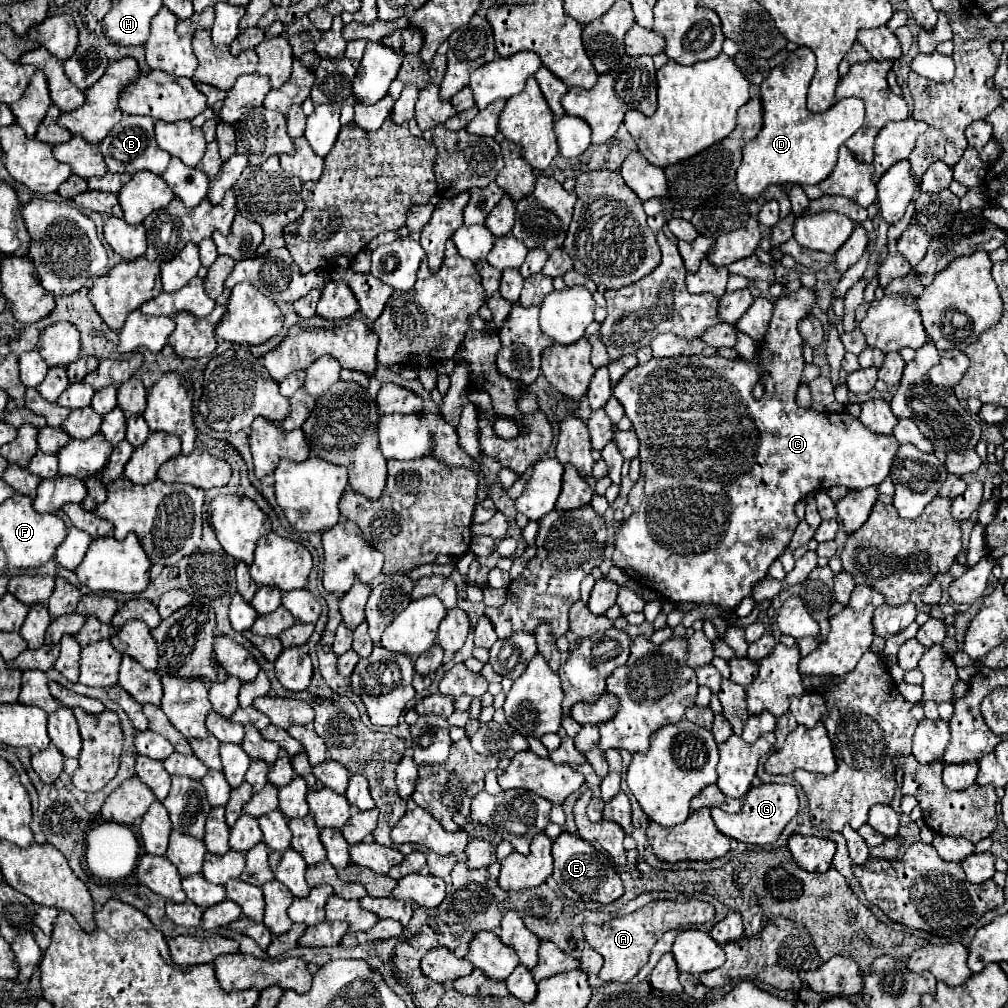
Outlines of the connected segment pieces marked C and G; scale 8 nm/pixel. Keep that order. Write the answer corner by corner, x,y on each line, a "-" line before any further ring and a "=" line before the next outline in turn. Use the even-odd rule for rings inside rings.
800,287
798,291
784,295
776,301
770,327
758,345
758,359
752,359
752,365
748,367
748,361
742,357
736,359
724,359
718,355
712,357
670,357
670,359
650,359
644,365
636,365
630,369
618,385
614,385
614,395
622,403
626,417
632,421
632,429
640,439
640,479
634,483
634,487
628,493
628,503
632,505
632,515
622,521
622,525
616,529
616,541
614,541
614,555
612,565
620,567
628,577
632,577
636,583
642,583
644,587
650,587
652,591
658,591
664,599
672,603
702,603
702,605
716,605
722,609
722,613
730,615
736,611
740,601
744,597
750,597
754,587
768,575
770,565
782,555
782,551
788,547
792,533
798,525
798,517
794,515
794,505
804,499
812,491
822,491
832,485
844,485
848,489
864,489
870,485
878,485
892,467
892,459
898,449
898,441
894,435
874,435
870,429
866,429
860,419
852,417
846,411
840,413
818,413
814,409
802,409
796,405
794,395
800,385
802,369
804,369
804,357
802,347
804,339
798,333
798,321
806,317
812,307
816,305
816,291
808,287
-
762,381
764,395
760,399
752,397
752,385
=
756,785
744,797
744,807
740,813
730,815
720,809
712,809
712,819
716,827
730,839
752,843
752,845
770,845
776,843
784,827
798,813
798,797
794,785

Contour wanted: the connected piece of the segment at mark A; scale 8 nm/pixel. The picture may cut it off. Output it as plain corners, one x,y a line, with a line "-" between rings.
690,899
686,903
652,901
630,915
616,917
616,919
608,921
604,927
582,925
582,929
584,929
586,941
590,943
590,947
604,957
604,965
602,965
598,977
602,981
626,983
646,965
650,949
668,929
680,929
680,927
692,925
692,923
706,923
710,919
714,919
714,907
710,903
704,903
704,901
694,901
694,899

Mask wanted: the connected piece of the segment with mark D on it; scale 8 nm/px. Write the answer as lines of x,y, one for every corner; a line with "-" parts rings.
798,47
796,49
796,61
786,61
780,67
774,67
770,71
770,77
762,83
760,87
760,97
764,103
764,127
762,131
746,143
744,147
744,159
742,165
736,171
736,187
738,191
748,197
748,199
758,199
762,195
762,191
770,185
818,185
820,181
824,181
832,169
834,163
838,161
838,149
840,145
850,139
864,123
864,103
856,97
848,97
842,99
838,103
834,103
826,113
810,113
806,109
806,93
808,93
808,85
810,79
816,71
816,57
810,49
806,47

